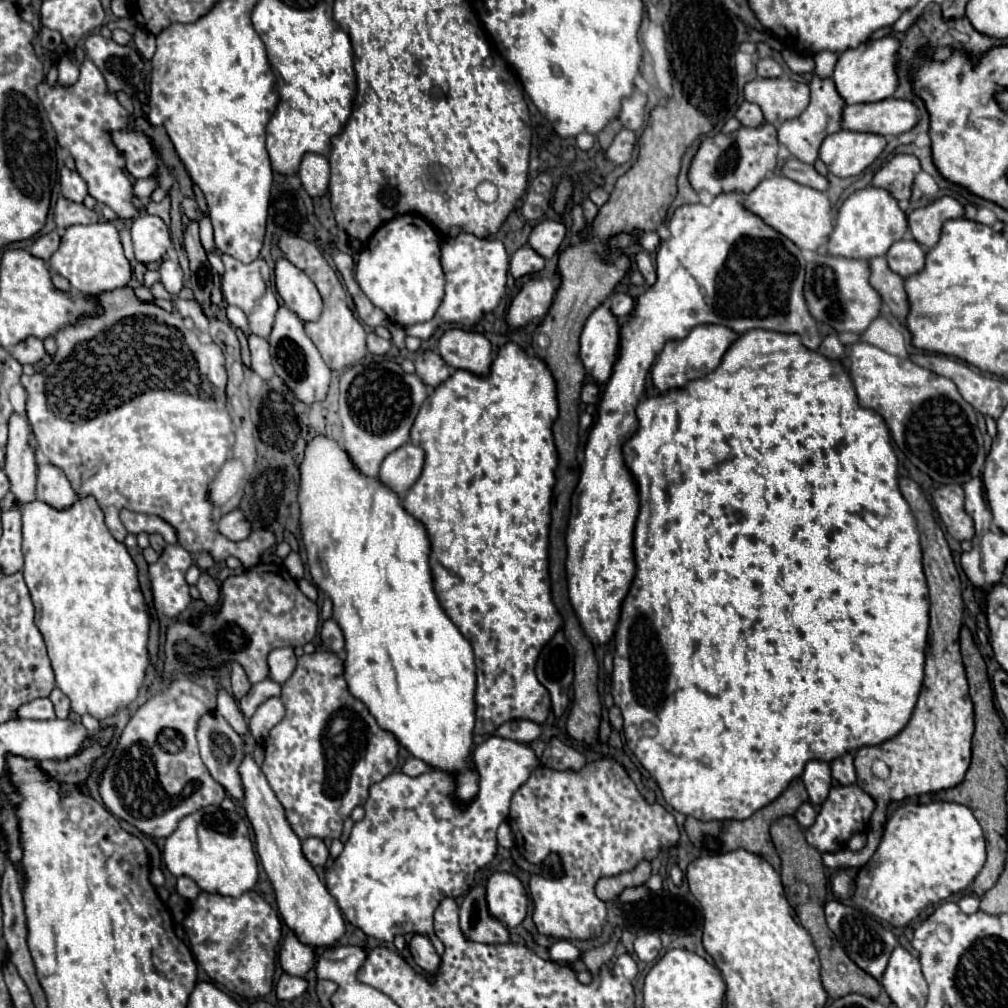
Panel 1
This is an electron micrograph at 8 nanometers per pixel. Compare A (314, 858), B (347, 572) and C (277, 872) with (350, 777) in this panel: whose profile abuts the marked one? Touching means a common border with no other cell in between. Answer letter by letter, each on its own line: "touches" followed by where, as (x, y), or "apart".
A: touches (315, 837)
B: touches (365, 706)
C: touches (279, 803)

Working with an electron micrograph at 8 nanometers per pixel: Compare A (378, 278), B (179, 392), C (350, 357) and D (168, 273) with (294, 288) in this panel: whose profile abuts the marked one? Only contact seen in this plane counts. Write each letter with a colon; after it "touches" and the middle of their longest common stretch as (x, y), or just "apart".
A: apart
B: apart
C: touches (313, 283)
D: apart

